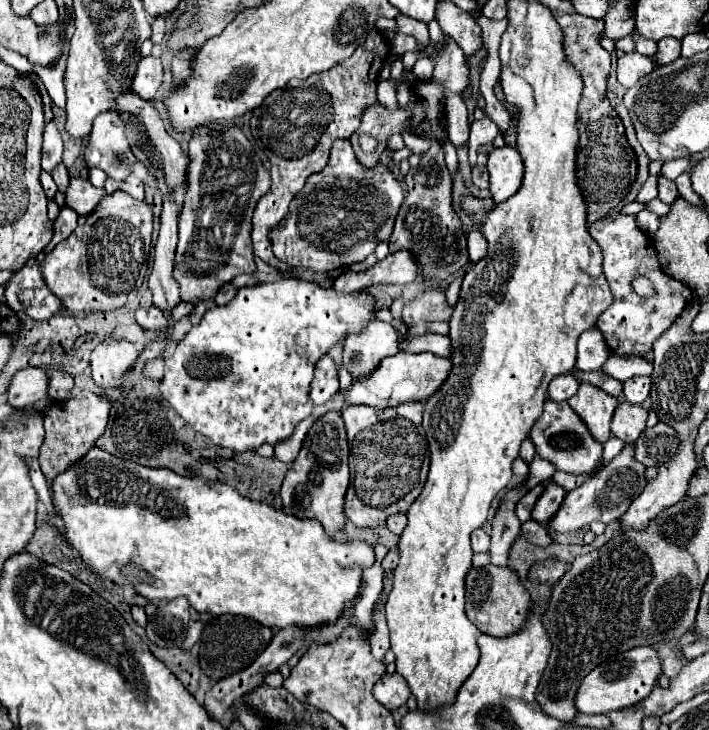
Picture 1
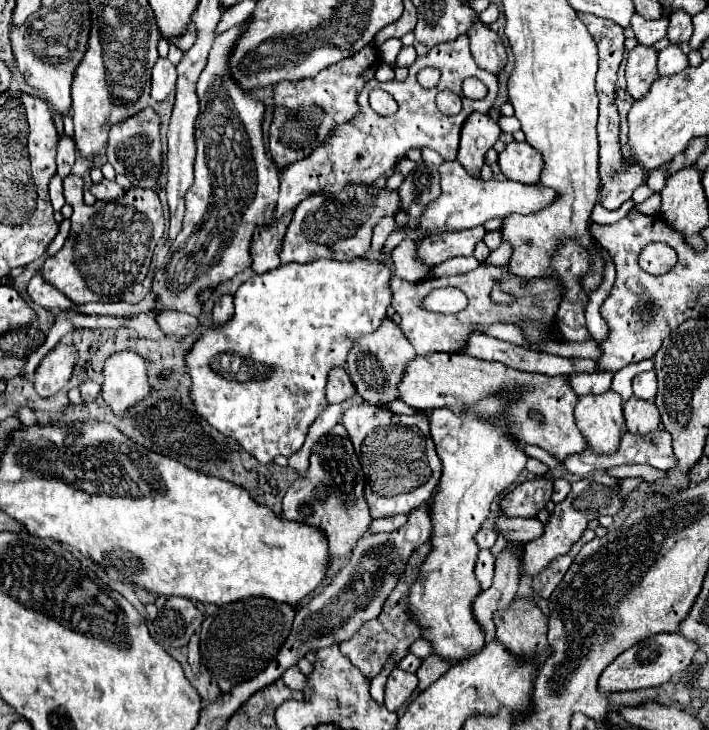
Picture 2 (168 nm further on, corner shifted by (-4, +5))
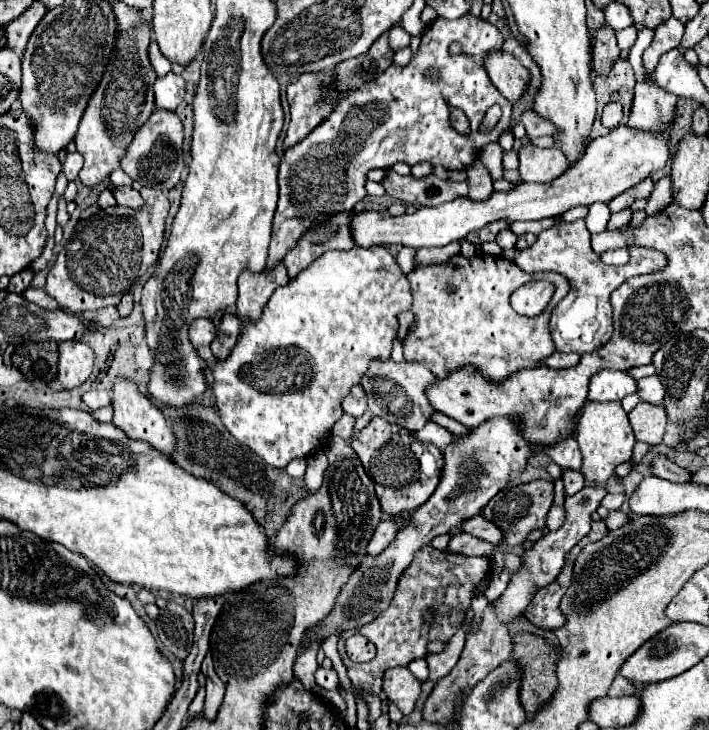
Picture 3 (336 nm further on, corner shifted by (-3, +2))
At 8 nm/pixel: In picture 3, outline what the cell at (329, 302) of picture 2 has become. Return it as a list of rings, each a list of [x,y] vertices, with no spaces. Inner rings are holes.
[[[370,246],[370,248],[350,248],[346,252],[328,252],[320,256],[308,270],[302,270],[296,278],[292,278],[286,286],[276,288],[272,298],[268,300],[268,306],[264,306],[264,314],[260,322],[248,322],[244,326],[232,354],[226,360],[218,360],[214,366],[210,366],[212,376],[214,376],[214,396],[216,396],[216,406],[220,410],[222,422],[228,428],[228,432],[238,438],[244,446],[248,446],[254,454],[264,458],[274,468],[286,468],[290,460],[294,458],[306,458],[312,452],[324,448],[330,438],[332,426],[342,418],[342,400],[350,394],[350,388],[360,384],[362,376],[366,374],[368,366],[372,360],[388,360],[392,352],[392,344],[398,338],[398,314],[404,310],[410,310],[412,306],[412,294],[410,294],[410,282],[406,280],[404,272],[400,270],[396,258],[390,254],[386,246]]]

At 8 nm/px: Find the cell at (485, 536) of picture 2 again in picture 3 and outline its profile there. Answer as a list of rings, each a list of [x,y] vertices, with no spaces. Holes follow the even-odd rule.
[[[464,532],[454,534],[446,546],[446,552],[462,554],[462,556],[492,556],[492,550],[494,550],[492,544]]]

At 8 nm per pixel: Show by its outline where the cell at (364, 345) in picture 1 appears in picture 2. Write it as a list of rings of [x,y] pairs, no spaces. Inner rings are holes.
[[[385,319],[381,327],[369,335],[361,335],[347,357],[347,371],[351,381],[355,383],[357,393],[371,405],[377,401],[393,401],[397,399],[397,383],[405,371],[405,363],[415,357],[413,345],[405,339],[399,325],[393,319]]]

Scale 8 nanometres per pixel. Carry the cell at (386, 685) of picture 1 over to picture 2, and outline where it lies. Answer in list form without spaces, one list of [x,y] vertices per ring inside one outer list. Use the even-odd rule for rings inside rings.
[[[393,669],[385,685],[385,707],[397,711],[417,689],[417,675],[401,669]]]

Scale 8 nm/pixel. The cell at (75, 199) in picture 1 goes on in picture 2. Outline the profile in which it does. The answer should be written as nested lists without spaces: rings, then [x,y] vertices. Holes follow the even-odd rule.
[[[103,179],[103,181],[99,181],[99,183],[93,183],[93,185],[89,187],[89,191],[91,191],[93,197],[99,199],[99,201],[113,201],[113,199],[117,199],[117,197],[123,195],[123,189],[121,189],[115,181],[107,181],[107,179]]]

